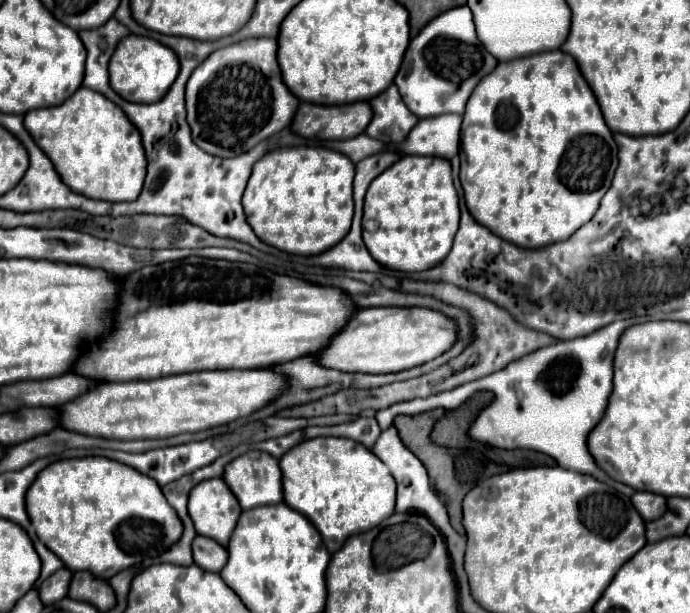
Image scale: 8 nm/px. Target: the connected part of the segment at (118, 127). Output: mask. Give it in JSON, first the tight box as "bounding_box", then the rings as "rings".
{"bounding_box":[25,88,147,202],"rings":[[[79,88],[61,106],[25,114],[25,130],[51,158],[61,180],[77,194],[105,202],[133,202],[141,194],[147,158],[137,128],[111,100]]]}

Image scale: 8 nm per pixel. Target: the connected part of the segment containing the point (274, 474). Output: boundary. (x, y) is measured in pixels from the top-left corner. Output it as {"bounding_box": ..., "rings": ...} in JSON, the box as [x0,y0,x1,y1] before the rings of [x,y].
{"bounding_box":[223,450,283,510],"rings":[[[249,450],[249,452],[241,454],[237,460],[231,460],[231,462],[225,466],[223,480],[225,480],[225,484],[229,486],[229,490],[235,494],[235,498],[239,500],[241,510],[251,510],[251,508],[257,508],[257,506],[283,502],[279,460],[275,460],[275,458],[269,456],[267,452]]]}

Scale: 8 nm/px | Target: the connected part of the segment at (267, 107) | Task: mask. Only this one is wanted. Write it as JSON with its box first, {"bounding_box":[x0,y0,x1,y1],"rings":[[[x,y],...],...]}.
{"bounding_box":[185,38,299,158],"rings":[[[249,38],[213,52],[193,70],[185,92],[193,142],[201,150],[221,158],[239,156],[287,128],[297,106],[299,100],[281,80],[277,40],[273,38]]]}

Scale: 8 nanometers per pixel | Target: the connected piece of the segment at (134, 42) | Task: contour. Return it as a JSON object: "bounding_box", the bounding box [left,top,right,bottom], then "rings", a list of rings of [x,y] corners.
{"bounding_box":[109,34,179,102],"rings":[[[129,34],[127,38],[123,38],[109,62],[109,84],[111,88],[129,102],[157,102],[161,100],[161,96],[165,96],[165,92],[171,88],[171,84],[175,82],[179,74],[179,60],[175,56],[173,50],[169,50],[167,46],[145,38],[145,36],[135,36]]]}

